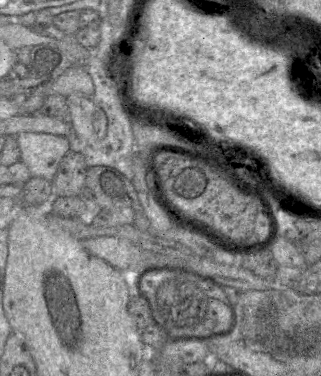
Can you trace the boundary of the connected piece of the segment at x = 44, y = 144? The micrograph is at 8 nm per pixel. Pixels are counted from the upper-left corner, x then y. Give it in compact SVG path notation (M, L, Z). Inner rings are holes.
M23 132L16 136L20 160L27 166L31 177L52 182L59 163L70 151L70 143L64 136L46 133Z

